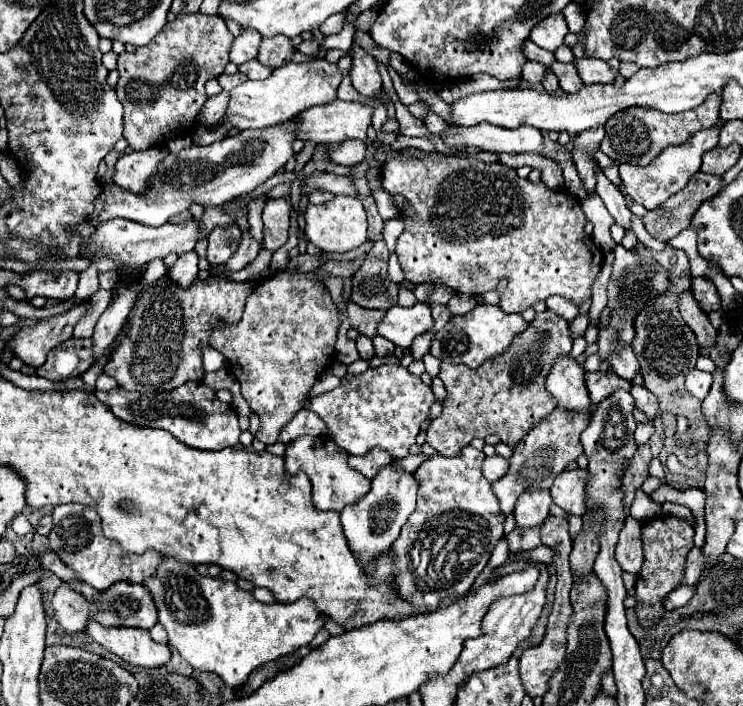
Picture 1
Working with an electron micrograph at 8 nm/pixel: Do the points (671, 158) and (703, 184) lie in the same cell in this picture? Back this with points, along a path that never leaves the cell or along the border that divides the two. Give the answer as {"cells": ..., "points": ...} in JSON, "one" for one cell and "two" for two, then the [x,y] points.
{"cells":"two","points":[[648,210],[656,209],[669,197],[680,193],[681,189],[687,186],[689,179],[700,170]]}

